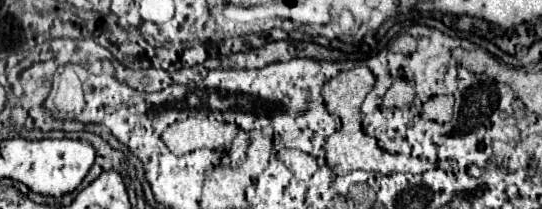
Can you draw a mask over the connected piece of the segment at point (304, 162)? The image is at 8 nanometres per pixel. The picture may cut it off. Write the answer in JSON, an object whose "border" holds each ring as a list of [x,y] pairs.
{"border":[[[283,149],[279,151],[279,155],[297,179],[309,179],[317,171],[317,161],[313,155],[299,153],[297,149]]]}

